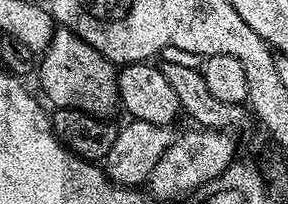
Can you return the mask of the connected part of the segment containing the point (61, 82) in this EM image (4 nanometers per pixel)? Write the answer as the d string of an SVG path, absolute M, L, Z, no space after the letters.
M64 28L54 29L49 47L39 58L35 78L41 81L44 101L53 108L82 110L88 114L109 116L119 106L117 96L117 70L98 50L91 48L78 34Z

